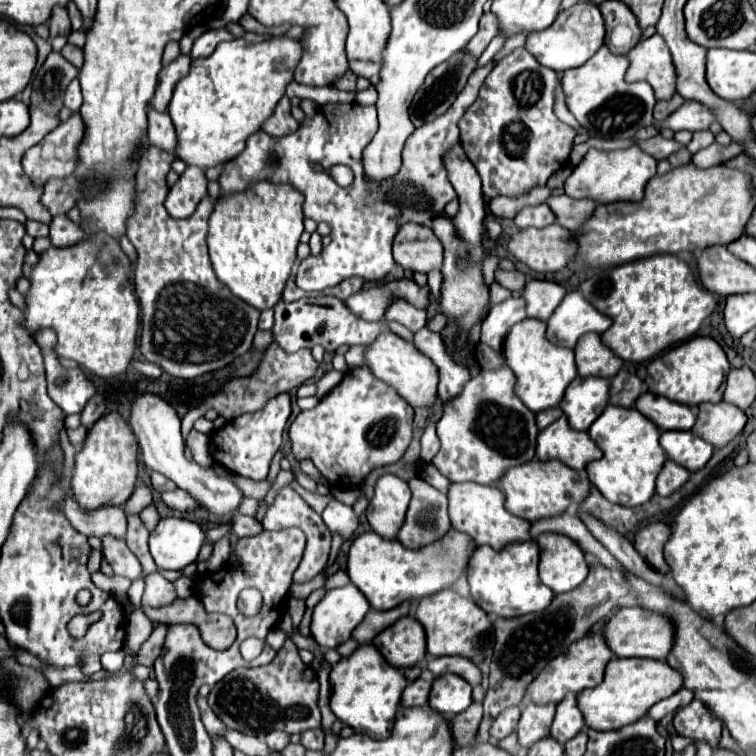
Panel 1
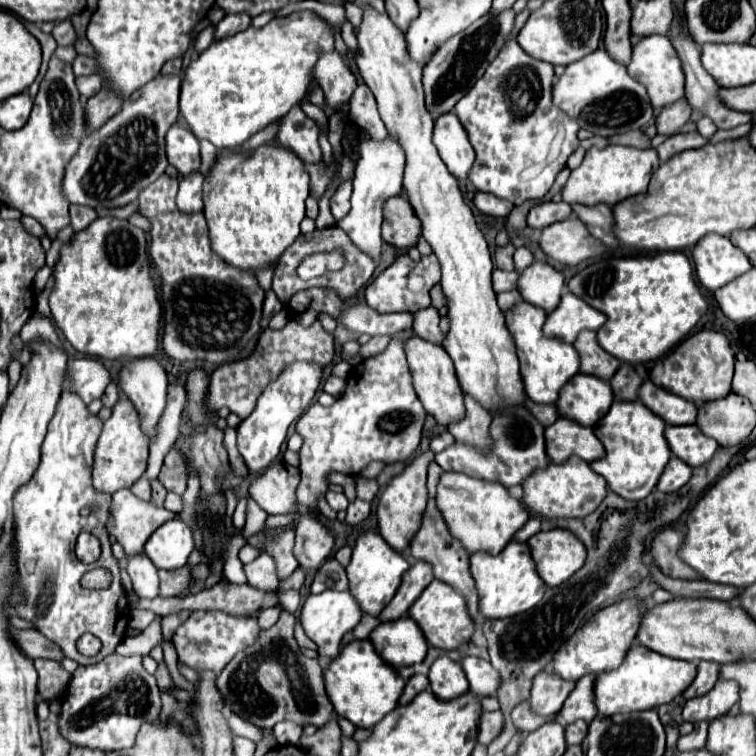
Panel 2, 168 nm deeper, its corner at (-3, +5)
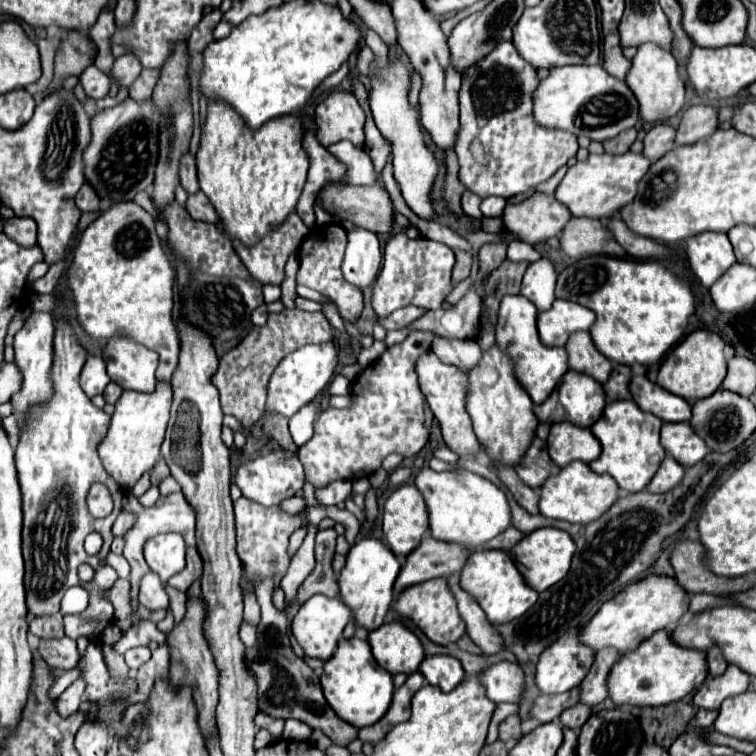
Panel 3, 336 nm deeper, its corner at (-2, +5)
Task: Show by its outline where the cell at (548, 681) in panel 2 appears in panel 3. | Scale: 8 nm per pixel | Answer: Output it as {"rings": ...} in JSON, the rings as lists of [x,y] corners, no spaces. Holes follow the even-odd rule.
{"rings":[[[577,630],[563,634],[547,648],[539,662],[535,682],[541,694],[561,694],[579,686],[593,664],[593,652],[577,640]]]}

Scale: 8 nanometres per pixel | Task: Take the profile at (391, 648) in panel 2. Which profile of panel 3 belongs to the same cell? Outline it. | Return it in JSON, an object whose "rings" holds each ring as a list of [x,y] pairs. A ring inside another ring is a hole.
{"rings":[[[385,622],[377,630],[369,632],[367,642],[381,668],[391,674],[413,674],[423,662],[423,646],[419,638],[401,622]]]}

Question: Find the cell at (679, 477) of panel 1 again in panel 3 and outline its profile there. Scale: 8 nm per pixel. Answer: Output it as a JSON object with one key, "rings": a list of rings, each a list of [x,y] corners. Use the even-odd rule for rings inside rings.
{"rings":[[[667,456],[663,460],[663,464],[659,466],[657,474],[653,476],[653,482],[649,482],[647,490],[649,492],[657,492],[657,494],[659,492],[669,492],[671,488],[675,488],[683,480],[683,476],[685,476],[685,468],[679,466],[675,458]]]}

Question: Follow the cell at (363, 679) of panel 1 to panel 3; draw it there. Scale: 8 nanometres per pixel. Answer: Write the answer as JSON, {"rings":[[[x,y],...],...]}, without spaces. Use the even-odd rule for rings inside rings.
{"rings":[[[359,638],[339,640],[337,650],[325,662],[321,686],[335,714],[345,722],[351,722],[355,728],[367,728],[379,722],[389,710],[393,698],[393,676],[387,670],[379,668],[379,664],[375,664],[367,640],[359,640]]]}

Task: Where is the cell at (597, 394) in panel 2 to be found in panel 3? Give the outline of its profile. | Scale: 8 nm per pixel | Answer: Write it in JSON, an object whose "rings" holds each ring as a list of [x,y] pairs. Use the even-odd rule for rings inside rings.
{"rings":[[[569,370],[563,374],[561,382],[551,392],[549,400],[535,406],[535,414],[537,414],[539,422],[549,422],[549,420],[551,422],[571,422],[571,424],[589,428],[591,424],[595,424],[595,420],[599,420],[605,404],[607,404],[607,396],[603,396],[603,386],[597,380],[593,380],[587,374]]]}

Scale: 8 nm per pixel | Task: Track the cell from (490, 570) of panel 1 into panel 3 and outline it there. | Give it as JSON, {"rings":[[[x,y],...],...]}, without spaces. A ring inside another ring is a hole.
{"rings":[[[507,550],[473,552],[461,570],[461,586],[463,586],[463,590],[471,592],[471,596],[475,596],[475,600],[479,602],[479,606],[483,608],[483,612],[485,612],[487,620],[491,620],[491,624],[503,624],[503,622],[511,622],[511,620],[523,616],[537,602],[537,596],[539,596],[533,588],[529,588],[529,584],[517,570],[517,566]]]}

